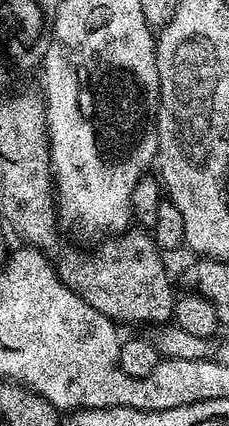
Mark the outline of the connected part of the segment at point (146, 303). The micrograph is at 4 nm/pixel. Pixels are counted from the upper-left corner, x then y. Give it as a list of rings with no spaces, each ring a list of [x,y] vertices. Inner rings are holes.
[[[125,230],[105,239],[103,243],[96,246],[101,246],[101,248],[96,248],[93,252],[78,257],[77,260],[62,261],[61,264],[58,264],[58,275],[68,289],[77,292],[87,304],[94,306],[94,310],[98,310],[102,315],[108,317],[109,321],[121,320],[124,324],[148,324],[153,320],[153,325],[163,326],[172,319],[172,301],[174,299],[172,284],[168,281],[167,270],[164,269],[165,257],[147,231],[132,231]]]

